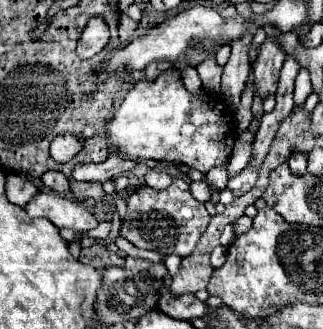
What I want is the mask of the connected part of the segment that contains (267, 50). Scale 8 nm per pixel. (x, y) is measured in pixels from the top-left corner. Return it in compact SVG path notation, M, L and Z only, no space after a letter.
M267 39L259 47L259 55L253 61L253 75L255 75L253 89L261 101L275 95L283 61L285 61L285 53L279 49L279 45L275 41Z

